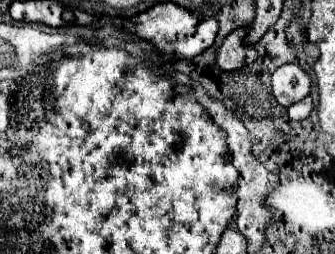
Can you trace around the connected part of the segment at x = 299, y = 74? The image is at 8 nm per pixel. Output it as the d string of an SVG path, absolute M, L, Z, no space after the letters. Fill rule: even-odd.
M285 63L271 75L273 83L273 95L279 105L291 107L299 99L309 95L311 89L311 77L297 65L297 63Z

